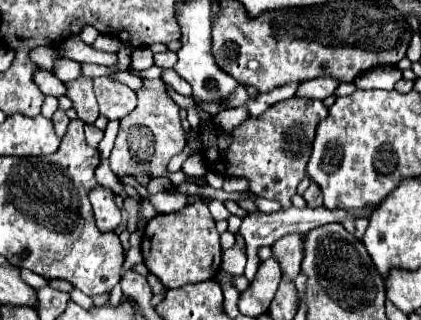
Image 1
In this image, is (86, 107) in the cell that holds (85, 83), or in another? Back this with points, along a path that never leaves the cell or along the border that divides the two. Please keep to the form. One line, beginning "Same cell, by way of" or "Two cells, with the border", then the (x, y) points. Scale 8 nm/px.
Same cell, by way of (88, 102)

